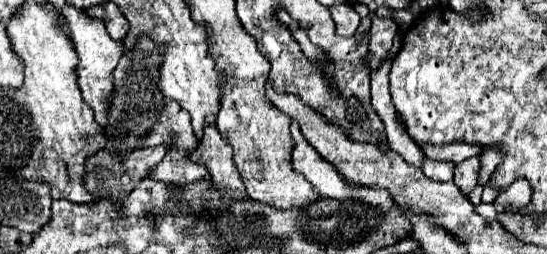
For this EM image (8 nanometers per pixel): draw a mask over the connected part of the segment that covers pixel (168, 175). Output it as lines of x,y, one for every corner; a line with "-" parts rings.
164,98
164,108
160,108
160,120
156,120
152,132
148,132
142,146
154,148
154,146
162,146
162,144
168,146
168,152
162,158
162,162
154,168
154,172
148,172
148,178
170,184
170,186
184,186
184,184
190,184
190,182
196,182
196,180
210,180
208,168
204,168
204,164
194,162
188,156
188,152
192,152
192,148
196,148
198,138
194,136
188,112
184,112
180,108
180,104
176,104
176,100
172,100
172,98

